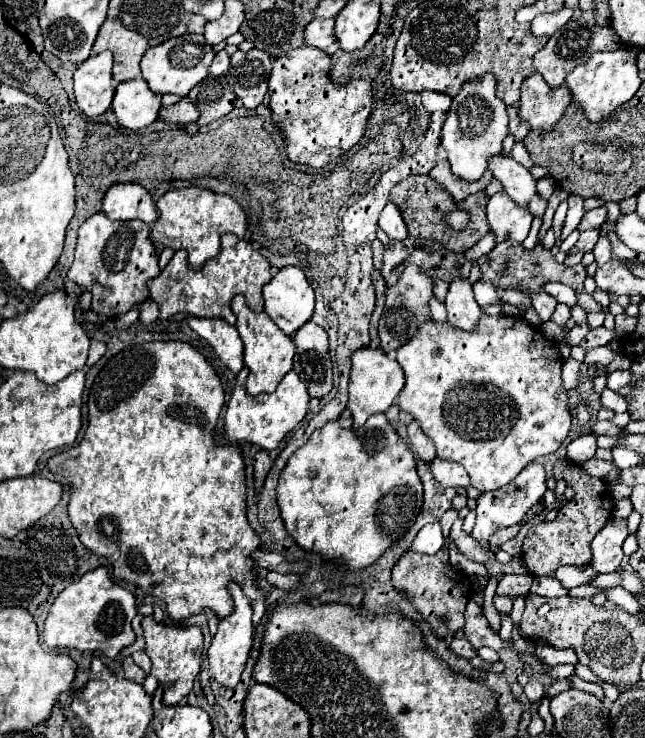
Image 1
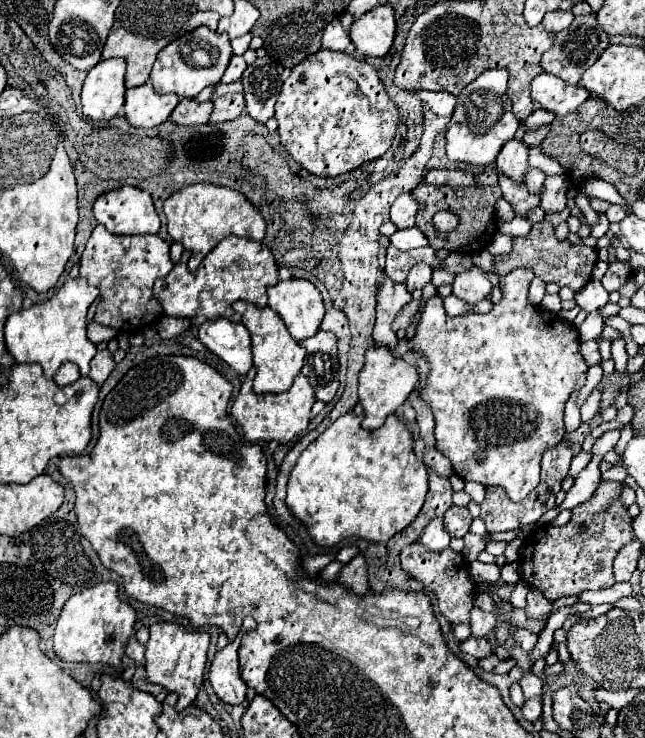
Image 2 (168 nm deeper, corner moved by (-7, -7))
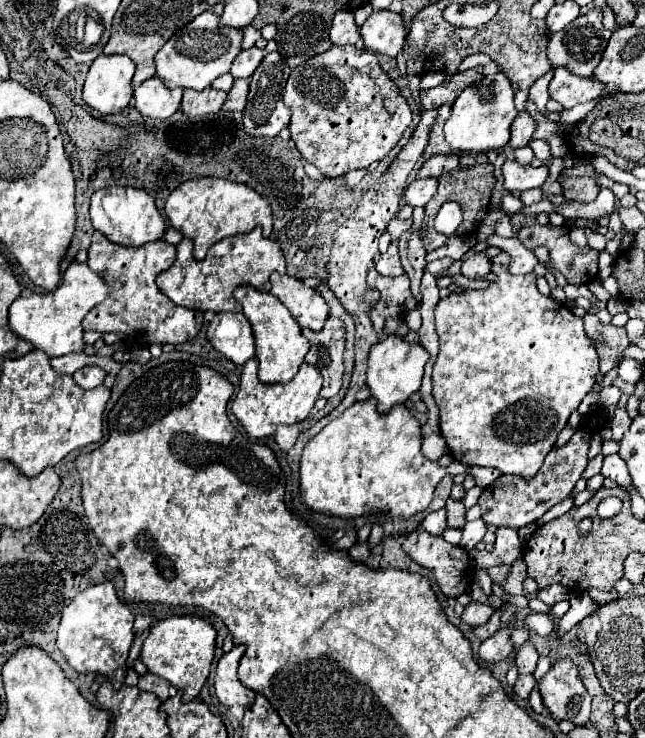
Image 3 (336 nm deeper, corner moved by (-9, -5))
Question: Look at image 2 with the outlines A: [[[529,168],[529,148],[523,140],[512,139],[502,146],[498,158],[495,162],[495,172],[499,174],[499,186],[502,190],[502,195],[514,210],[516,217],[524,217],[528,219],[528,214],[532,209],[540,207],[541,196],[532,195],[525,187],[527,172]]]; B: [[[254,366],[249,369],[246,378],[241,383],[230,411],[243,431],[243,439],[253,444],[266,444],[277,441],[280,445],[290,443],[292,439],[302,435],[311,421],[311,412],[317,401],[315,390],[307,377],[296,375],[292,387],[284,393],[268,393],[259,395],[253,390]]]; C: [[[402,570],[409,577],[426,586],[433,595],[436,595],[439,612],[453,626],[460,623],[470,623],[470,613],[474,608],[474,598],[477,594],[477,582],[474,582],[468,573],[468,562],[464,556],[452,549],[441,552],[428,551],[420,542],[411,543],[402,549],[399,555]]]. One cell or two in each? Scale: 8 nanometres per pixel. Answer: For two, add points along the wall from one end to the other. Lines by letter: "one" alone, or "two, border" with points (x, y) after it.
A: two, border (499, 175), (503, 174), (515, 182), (524, 184)
B: one
C: one

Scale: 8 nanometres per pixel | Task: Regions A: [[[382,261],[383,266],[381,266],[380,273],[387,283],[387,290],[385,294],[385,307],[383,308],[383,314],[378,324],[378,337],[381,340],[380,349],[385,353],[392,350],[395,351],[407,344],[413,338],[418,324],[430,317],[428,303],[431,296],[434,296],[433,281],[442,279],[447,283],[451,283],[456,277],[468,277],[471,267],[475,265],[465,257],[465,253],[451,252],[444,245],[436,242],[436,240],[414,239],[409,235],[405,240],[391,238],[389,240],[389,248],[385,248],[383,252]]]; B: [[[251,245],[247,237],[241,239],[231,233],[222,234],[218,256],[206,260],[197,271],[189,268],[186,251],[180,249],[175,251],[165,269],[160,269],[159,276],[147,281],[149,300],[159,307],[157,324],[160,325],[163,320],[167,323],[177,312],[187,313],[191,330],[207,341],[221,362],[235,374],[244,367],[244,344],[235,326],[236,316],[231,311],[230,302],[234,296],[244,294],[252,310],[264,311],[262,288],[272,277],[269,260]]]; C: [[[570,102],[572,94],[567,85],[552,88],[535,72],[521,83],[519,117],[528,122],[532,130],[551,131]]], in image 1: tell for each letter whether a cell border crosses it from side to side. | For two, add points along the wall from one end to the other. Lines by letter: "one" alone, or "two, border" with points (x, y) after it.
A: two, border (433, 280), (417, 265), (409, 263), (402, 270), (396, 281), (393, 284), (387, 285)
B: two, border (190, 316), (222, 317), (228, 323), (234, 325)
C: one

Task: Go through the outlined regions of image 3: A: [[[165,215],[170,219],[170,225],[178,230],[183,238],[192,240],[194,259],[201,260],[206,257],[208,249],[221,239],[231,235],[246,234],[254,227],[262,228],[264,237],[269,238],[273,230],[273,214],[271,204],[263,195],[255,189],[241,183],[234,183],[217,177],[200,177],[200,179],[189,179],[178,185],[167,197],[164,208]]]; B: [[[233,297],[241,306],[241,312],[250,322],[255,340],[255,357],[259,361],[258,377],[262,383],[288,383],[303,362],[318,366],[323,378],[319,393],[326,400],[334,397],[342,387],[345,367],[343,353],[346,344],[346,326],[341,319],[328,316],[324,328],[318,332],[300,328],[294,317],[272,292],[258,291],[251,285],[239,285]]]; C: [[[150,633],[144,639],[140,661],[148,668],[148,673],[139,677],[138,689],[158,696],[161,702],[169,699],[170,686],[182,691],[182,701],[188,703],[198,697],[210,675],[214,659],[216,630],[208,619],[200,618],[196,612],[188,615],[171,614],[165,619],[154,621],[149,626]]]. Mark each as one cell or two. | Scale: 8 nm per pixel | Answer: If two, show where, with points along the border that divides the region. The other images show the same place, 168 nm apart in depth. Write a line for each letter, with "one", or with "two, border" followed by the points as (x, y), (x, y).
A: one
B: two, border (301, 328), (301, 333), (309, 345), (309, 349), (304, 355), (305, 361)
C: two, border (148, 672), (162, 676), (170, 685)

